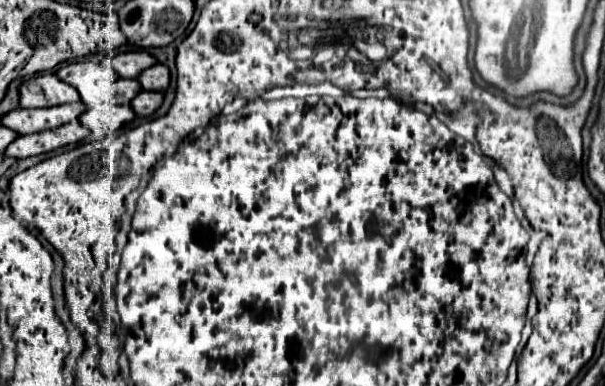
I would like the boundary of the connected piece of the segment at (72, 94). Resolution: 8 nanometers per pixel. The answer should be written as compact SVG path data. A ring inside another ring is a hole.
M39 74L21 84L21 106L23 108L47 108L77 102L79 92L55 74Z

